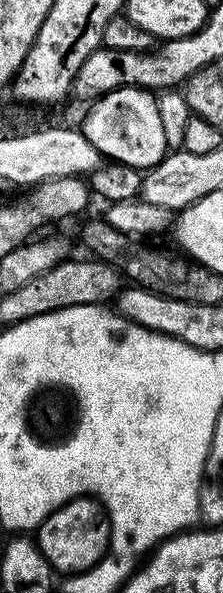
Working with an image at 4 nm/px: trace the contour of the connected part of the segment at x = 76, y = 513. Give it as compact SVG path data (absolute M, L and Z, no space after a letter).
M76 497L72 501L67 501L46 520L35 526L34 533L36 533L34 540L40 548L40 554L52 564L57 574L68 573L64 575L84 575L95 570L101 559L108 556L108 550L112 544L112 522L108 519L108 510L94 497Z

